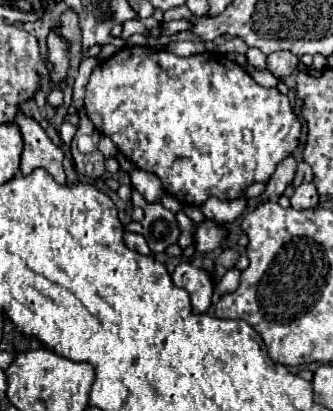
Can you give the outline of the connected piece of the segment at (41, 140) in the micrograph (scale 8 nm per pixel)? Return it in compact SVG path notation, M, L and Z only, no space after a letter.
M23 113L17 115L17 123L25 141L23 153L21 153L21 173L29 175L33 169L41 167L45 169L59 185L65 185L65 173L63 173L63 151L53 145L53 141L47 137L47 133L41 129L37 121L31 117L25 117Z

